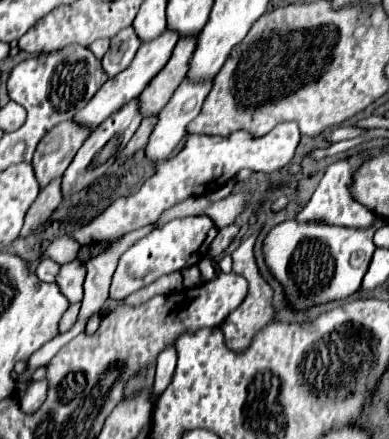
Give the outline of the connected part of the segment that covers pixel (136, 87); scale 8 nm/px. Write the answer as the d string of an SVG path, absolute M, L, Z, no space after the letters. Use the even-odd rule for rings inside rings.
M165 32L163 36L151 40L151 44L141 44L141 48L139 48L135 60L129 64L129 68L123 70L121 74L117 74L115 78L107 80L107 82L95 92L95 96L87 102L87 106L75 114L73 122L79 124L79 126L87 126L87 128L95 130L103 120L107 120L107 116L115 114L119 108L123 108L125 104L129 104L131 100L135 100L135 98L145 90L145 86L157 76L157 72L167 64L167 60L169 60L171 54L173 54L173 48L175 48L177 40L179 40L179 36L171 36L169 32Z

